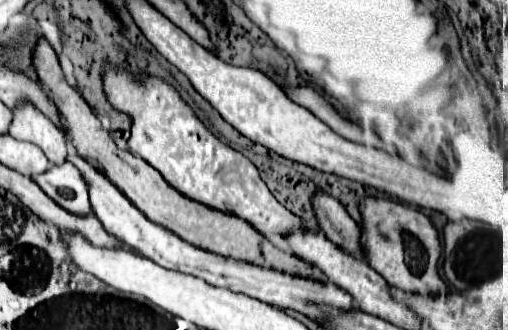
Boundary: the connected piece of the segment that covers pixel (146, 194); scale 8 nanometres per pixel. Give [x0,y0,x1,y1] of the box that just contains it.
[34,39,312,273]

